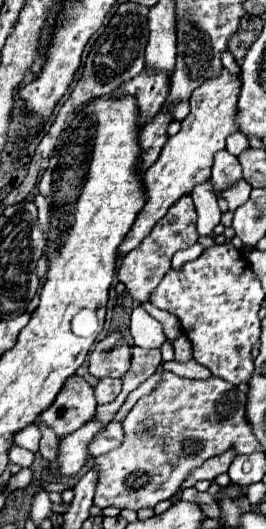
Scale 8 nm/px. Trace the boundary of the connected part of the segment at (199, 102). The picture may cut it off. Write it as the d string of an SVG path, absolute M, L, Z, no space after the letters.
M222 68L220 76L214 76L212 80L206 80L200 88L192 92L192 110L188 118L182 122L182 128L176 136L168 138L166 146L162 148L158 160L144 172L144 186L148 192L148 200L144 208L140 210L140 216L136 218L132 230L120 244L120 254L128 254L134 250L154 228L154 224L168 212L168 208L180 200L184 194L190 194L192 188L200 182L206 182L210 176L212 160L218 150L222 150L226 144L224 140L236 132L236 100L240 94L240 74L230 74L226 68Z

